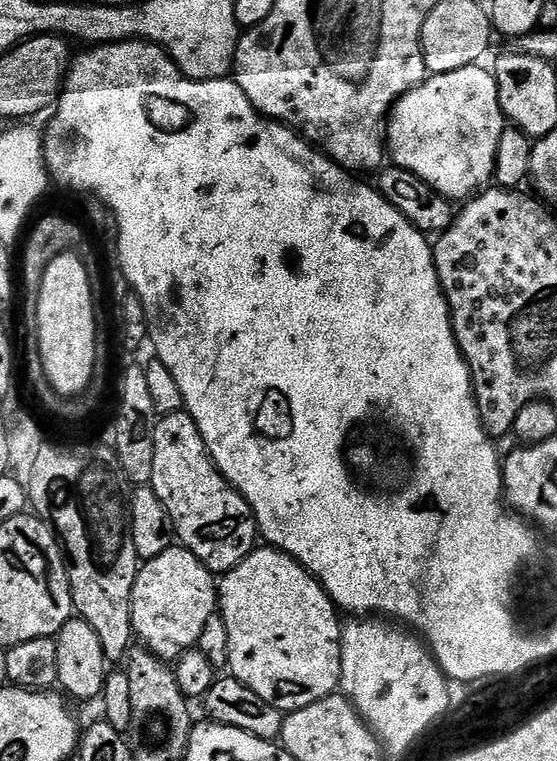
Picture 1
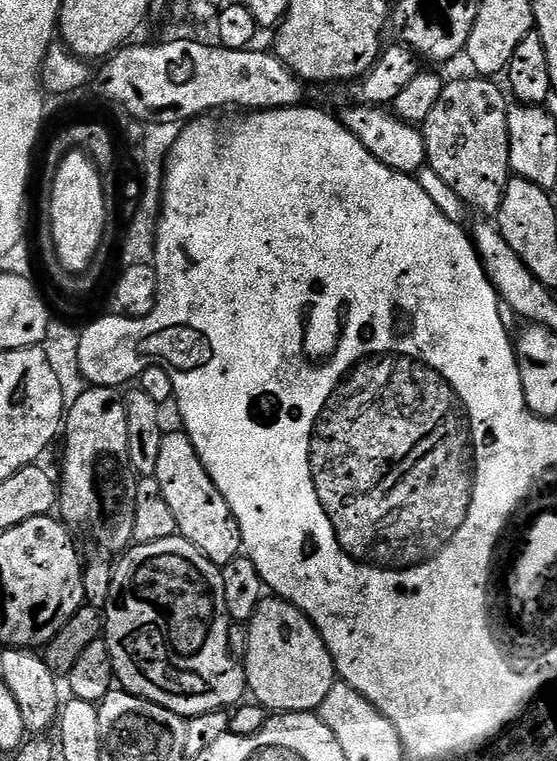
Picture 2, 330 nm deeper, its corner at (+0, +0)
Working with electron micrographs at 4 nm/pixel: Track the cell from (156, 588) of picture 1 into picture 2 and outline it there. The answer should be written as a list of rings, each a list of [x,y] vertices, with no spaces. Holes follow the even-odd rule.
[[[177,534],[162,542],[137,544],[115,561],[110,598],[102,611],[102,638],[108,644],[115,679],[133,697],[191,718],[239,705],[246,696],[241,661],[228,653],[228,611],[221,568]]]

